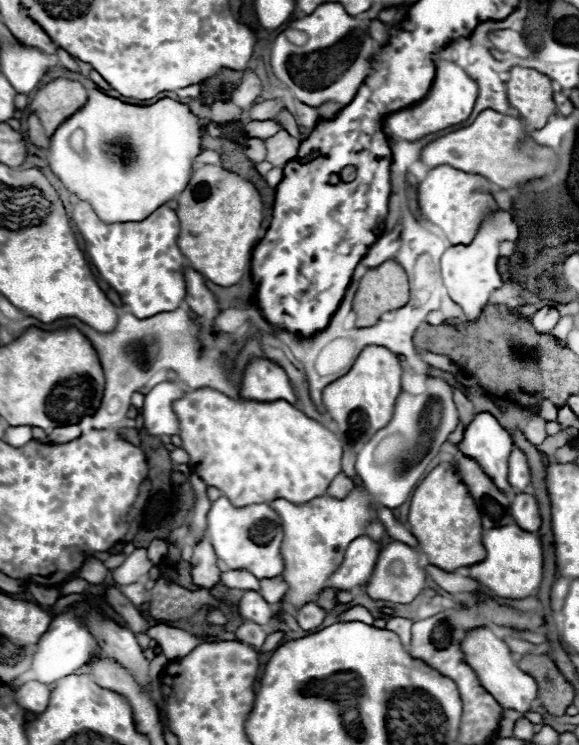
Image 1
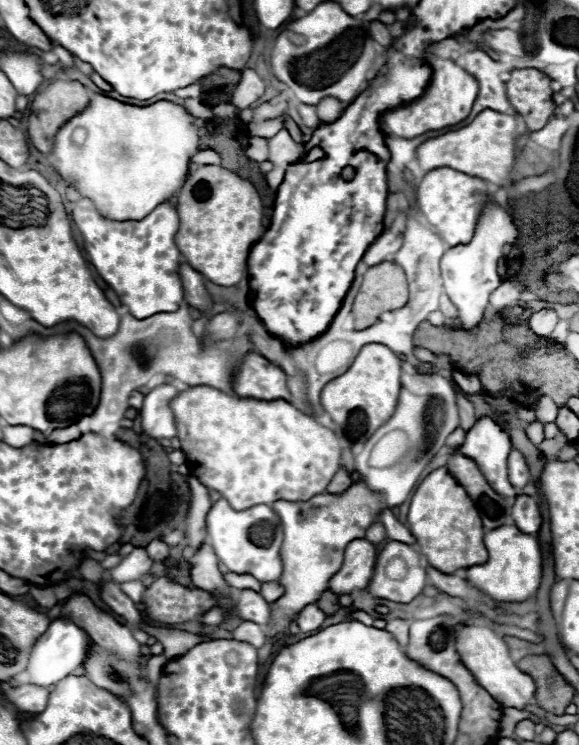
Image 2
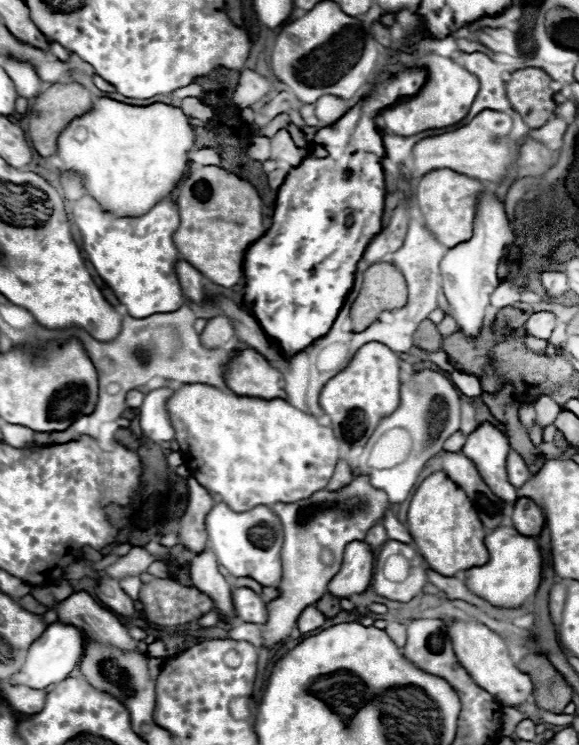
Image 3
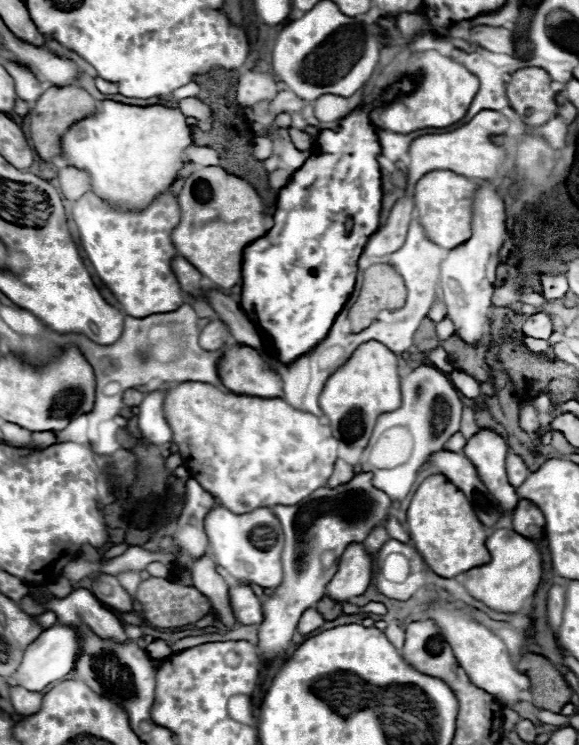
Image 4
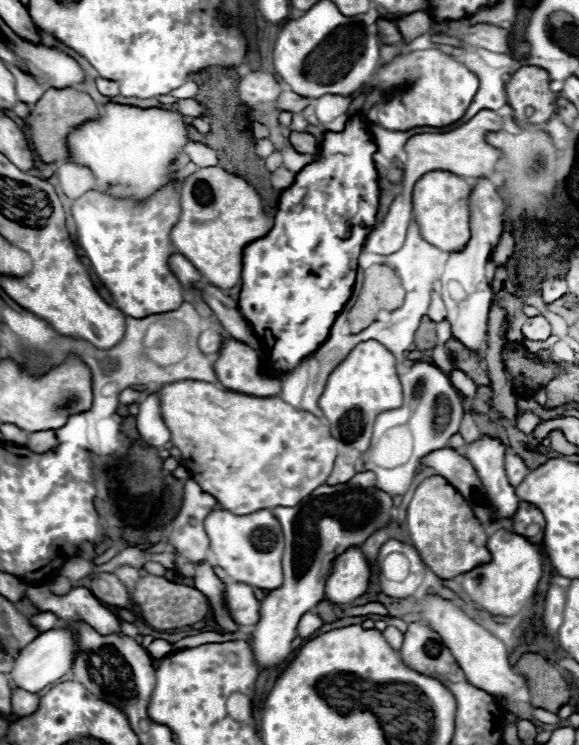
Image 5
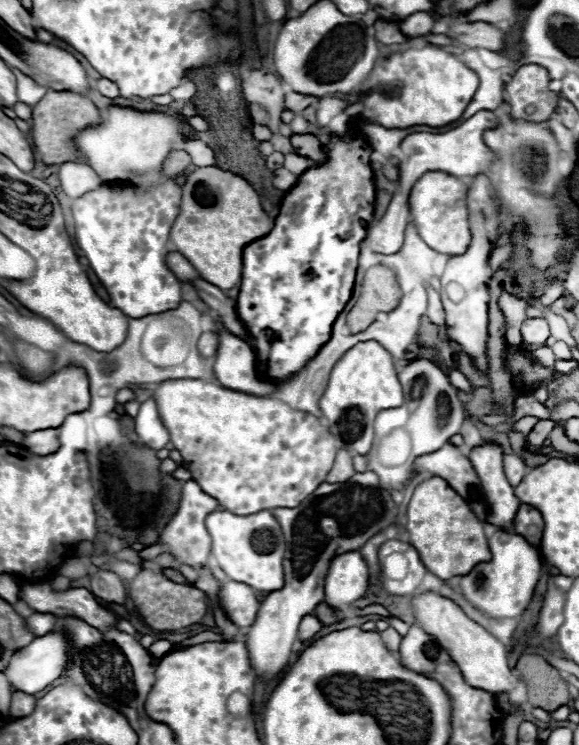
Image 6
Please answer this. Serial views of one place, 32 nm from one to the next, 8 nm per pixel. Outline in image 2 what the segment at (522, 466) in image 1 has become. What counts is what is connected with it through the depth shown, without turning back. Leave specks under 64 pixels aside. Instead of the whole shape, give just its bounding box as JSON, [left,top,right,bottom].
[508,450,530,488]

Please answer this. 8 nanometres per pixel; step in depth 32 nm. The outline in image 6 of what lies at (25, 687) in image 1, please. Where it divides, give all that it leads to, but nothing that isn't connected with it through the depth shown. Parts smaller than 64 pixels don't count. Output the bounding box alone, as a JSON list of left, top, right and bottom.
[8,692,36,718]

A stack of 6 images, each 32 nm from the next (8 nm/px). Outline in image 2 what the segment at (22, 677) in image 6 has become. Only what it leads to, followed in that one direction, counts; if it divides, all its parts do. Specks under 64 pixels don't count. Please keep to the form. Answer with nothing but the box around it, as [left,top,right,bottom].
[26,618,92,686]

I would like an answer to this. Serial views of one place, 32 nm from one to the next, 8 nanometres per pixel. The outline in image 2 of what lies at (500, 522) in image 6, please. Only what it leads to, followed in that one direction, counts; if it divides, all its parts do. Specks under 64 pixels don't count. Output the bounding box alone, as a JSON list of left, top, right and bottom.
[460,418,514,498]

